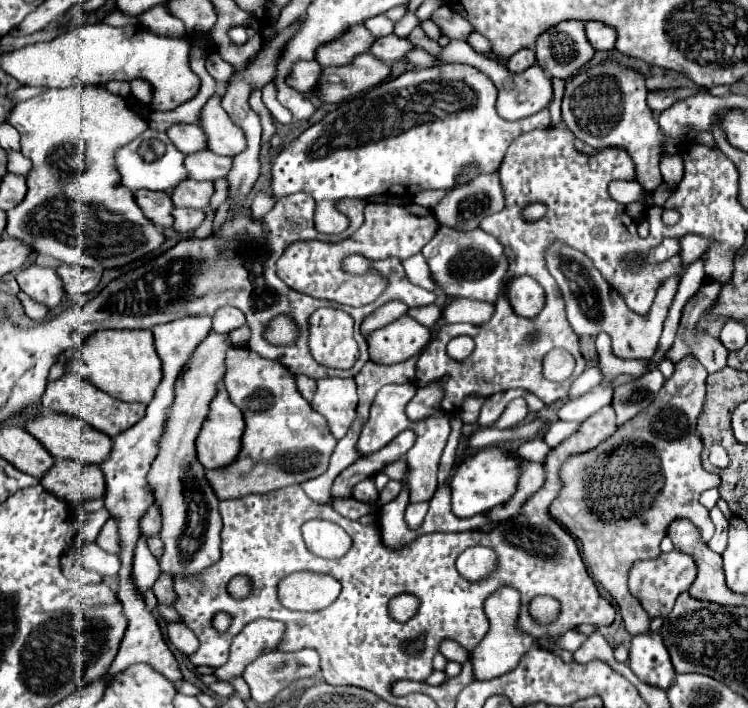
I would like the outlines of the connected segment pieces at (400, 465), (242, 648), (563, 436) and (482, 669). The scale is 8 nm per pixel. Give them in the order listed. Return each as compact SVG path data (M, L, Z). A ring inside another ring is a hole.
M404 459L395 461L379 471L379 473L384 473L393 480L403 480L405 472L407 470L407 463Z
M253 621L249 623L231 643L229 651L229 663L215 669L215 675L221 681L229 681L231 677L239 677L243 669L255 661L255 657L261 657L265 653L277 651L277 647L283 641L285 627L279 621Z
M557 420L549 425L547 433L544 435L544 441L553 449L575 433L575 429L579 429L579 425L581 425L579 421Z
M501 589L485 601L485 613L489 619L489 633L477 645L477 649L471 651L473 671L479 681L493 679L493 677L513 671L517 667L519 659L533 647L533 643L535 643L533 637L519 627L519 609L521 609L521 601L519 601L519 593L515 593L515 589Z

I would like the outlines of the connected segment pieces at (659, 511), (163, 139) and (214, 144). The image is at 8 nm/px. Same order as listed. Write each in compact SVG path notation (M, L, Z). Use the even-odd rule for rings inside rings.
M685 357L675 365L675 373L665 381L663 389L647 409L621 425L611 439L603 441L593 451L567 459L567 463L561 467L563 489L551 505L551 515L555 517L555 521L567 527L573 537L577 537L583 561L591 577L615 597L629 635L647 633L649 627L649 615L629 593L628 573L631 565L641 559L657 557L661 553L659 543L665 537L667 527L679 517L691 517L693 525L701 533L703 543L707 543L715 533L709 509L699 503L699 495L705 489L719 485L719 475L707 473L701 467L703 445L695 431L697 415L701 413L705 399L705 379L707 371L703 369L703 365L695 357Z
M147 129L131 145L119 149L115 159L117 159L117 169L119 169L121 177L123 177L123 185L127 185L133 191L137 191L137 189L153 189L153 191L171 193L181 181L189 179L189 173L187 173L187 169L183 165L185 155L179 149L175 149L175 145L171 143L171 139L165 133L159 133L155 129ZM155 143L163 143L165 151L161 155L155 153L155 149L153 149Z
M213 95L201 113L201 127L205 129L209 149L219 155L235 157L247 147L243 129L231 121L227 111L221 109L221 95Z

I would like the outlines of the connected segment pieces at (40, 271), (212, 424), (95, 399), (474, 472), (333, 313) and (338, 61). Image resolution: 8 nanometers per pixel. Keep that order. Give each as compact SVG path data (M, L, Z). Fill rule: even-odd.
M33 263L17 273L17 283L21 291L27 293L27 297L31 297L35 303L45 305L47 309L55 309L63 299L63 285L57 271L51 267Z
M221 387L197 437L199 461L207 469L221 469L231 465L231 461L235 461L235 457L239 455L243 431L243 413L229 401L227 391Z
M71 371L65 373L61 379L47 383L47 389L41 397L41 405L45 409L51 409L51 411L61 413L61 415L75 415L75 417L87 421L91 427L107 433L109 437L115 437L117 433L125 431L131 425L135 425L145 413L145 405L123 403L119 399L113 399L105 391L97 389L91 381L79 377L79 373L71 373Z
M489 447L475 455L467 455L457 467L451 477L451 509L457 517L467 519L479 513L491 511L495 505L507 503L515 491L521 477L521 457L515 451L503 447Z
M331 307L317 309L309 323L309 347L317 362L325 362L327 367L347 367L347 362L356 363L359 349L353 339L353 321L345 311Z
M355 25L337 41L331 41L319 47L317 61L323 67L349 65L357 55L367 53L373 43L375 43L375 37L371 35L371 31L365 25Z

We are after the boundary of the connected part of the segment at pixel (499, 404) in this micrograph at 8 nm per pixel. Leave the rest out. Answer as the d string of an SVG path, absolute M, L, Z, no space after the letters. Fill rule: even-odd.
M517 388L495 393L487 397L485 403L483 403L483 407L481 407L479 425L481 425L481 427L487 427L487 425L495 423L495 421L501 417L501 413L503 413L511 400L517 397L523 397L523 395L527 393L528 390Z

